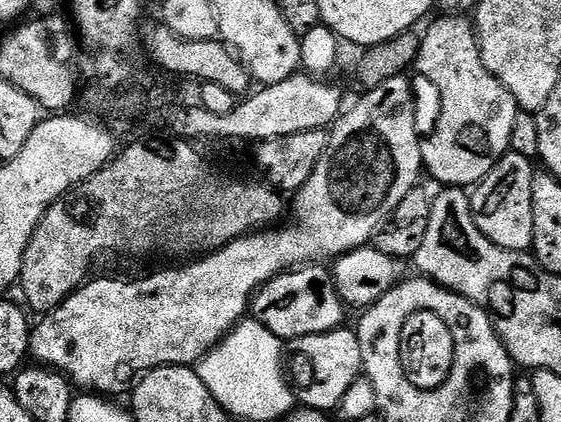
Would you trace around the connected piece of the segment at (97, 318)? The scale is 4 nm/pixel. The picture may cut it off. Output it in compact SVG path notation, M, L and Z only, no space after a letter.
M407 74L390 77L390 81L385 81L384 84L378 85L374 89L364 91L361 94L361 99L349 111L347 108L340 118L332 124L324 155L318 161L314 173L310 173L306 185L302 185L300 190L295 192L293 199L296 200L290 203L292 220L289 221L288 227L277 226L275 229L261 229L255 233L243 235L241 239L227 243L224 247L217 247L215 251L205 254L203 257L196 257L185 262L188 263L185 267L172 267L169 271L156 271L153 275L146 276L145 279L96 279L93 283L92 280L85 282L84 286L79 287L73 295L61 301L59 307L47 312L41 318L44 320L40 324L37 322L33 326L30 344L31 358L37 364L53 371L59 371L62 375L67 375L77 388L91 389L93 392L101 393L106 397L120 397L116 395L122 394L124 390L127 392L137 382L138 377L153 371L156 367L186 367L199 364L200 360L209 355L220 344L221 339L230 334L232 328L249 314L253 295L264 284L269 283L274 276L282 275L285 271L293 270L301 265L320 265L328 261L324 259L335 261L346 253L371 244L385 219L390 217L390 213L394 213L398 201L402 201L402 197L406 197L406 193L410 193L410 189L414 189L421 182L420 175L422 176L424 171L424 158L420 152L422 139L421 136L412 135L411 131L412 122L416 119L416 107L412 104L412 87L408 84L408 78Z

